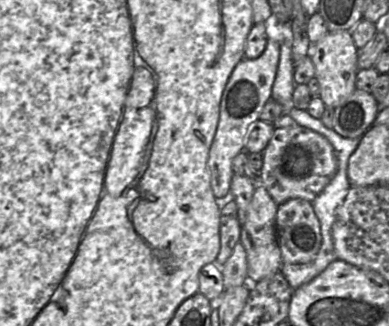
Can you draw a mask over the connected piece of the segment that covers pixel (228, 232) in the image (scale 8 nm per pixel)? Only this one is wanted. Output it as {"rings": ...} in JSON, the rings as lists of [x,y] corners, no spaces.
{"rings":[[[229,192],[225,200],[220,201],[220,251],[216,259],[223,266],[232,255],[235,246],[240,242],[241,224],[238,221],[237,205]]]}

